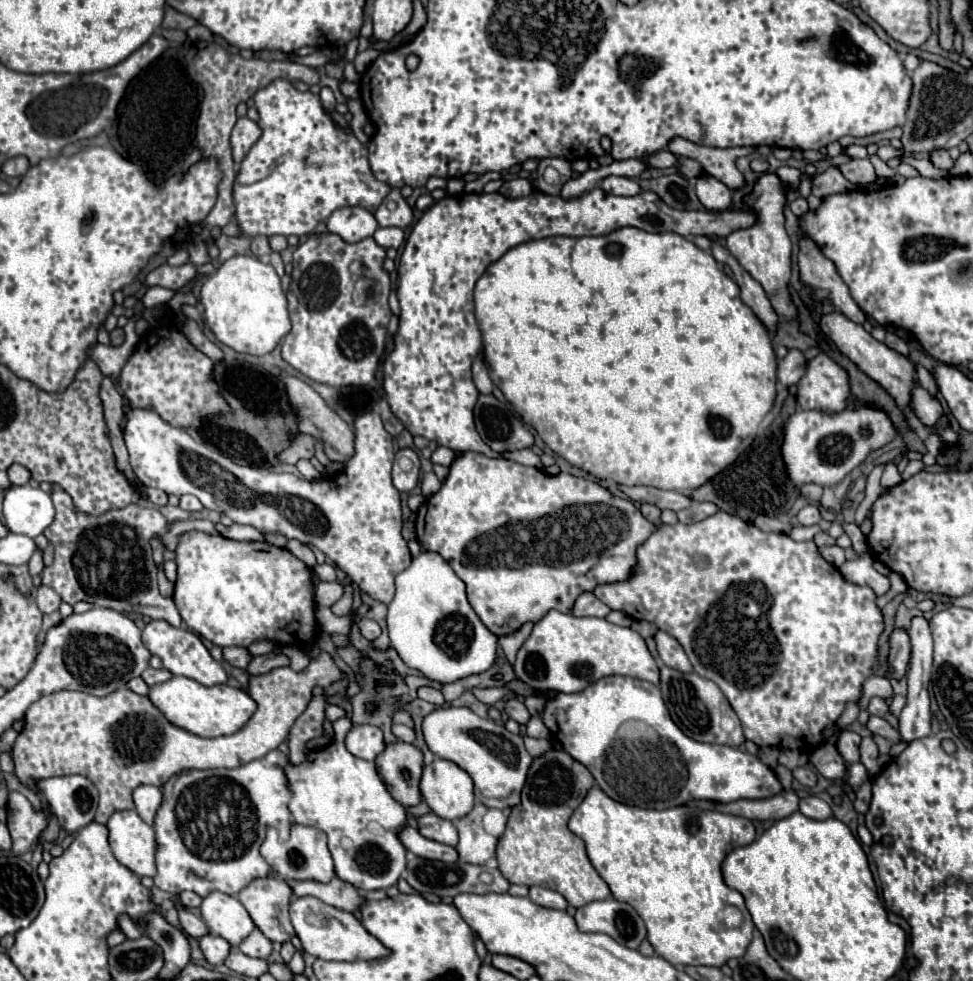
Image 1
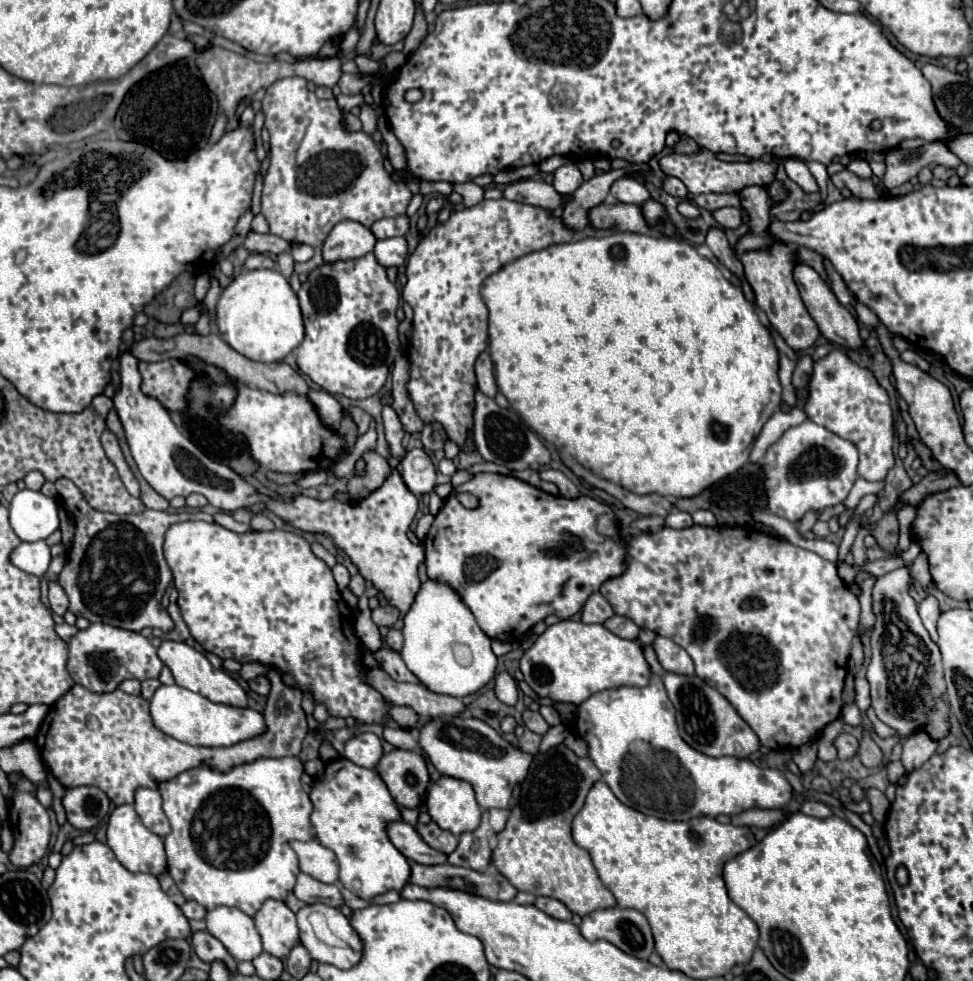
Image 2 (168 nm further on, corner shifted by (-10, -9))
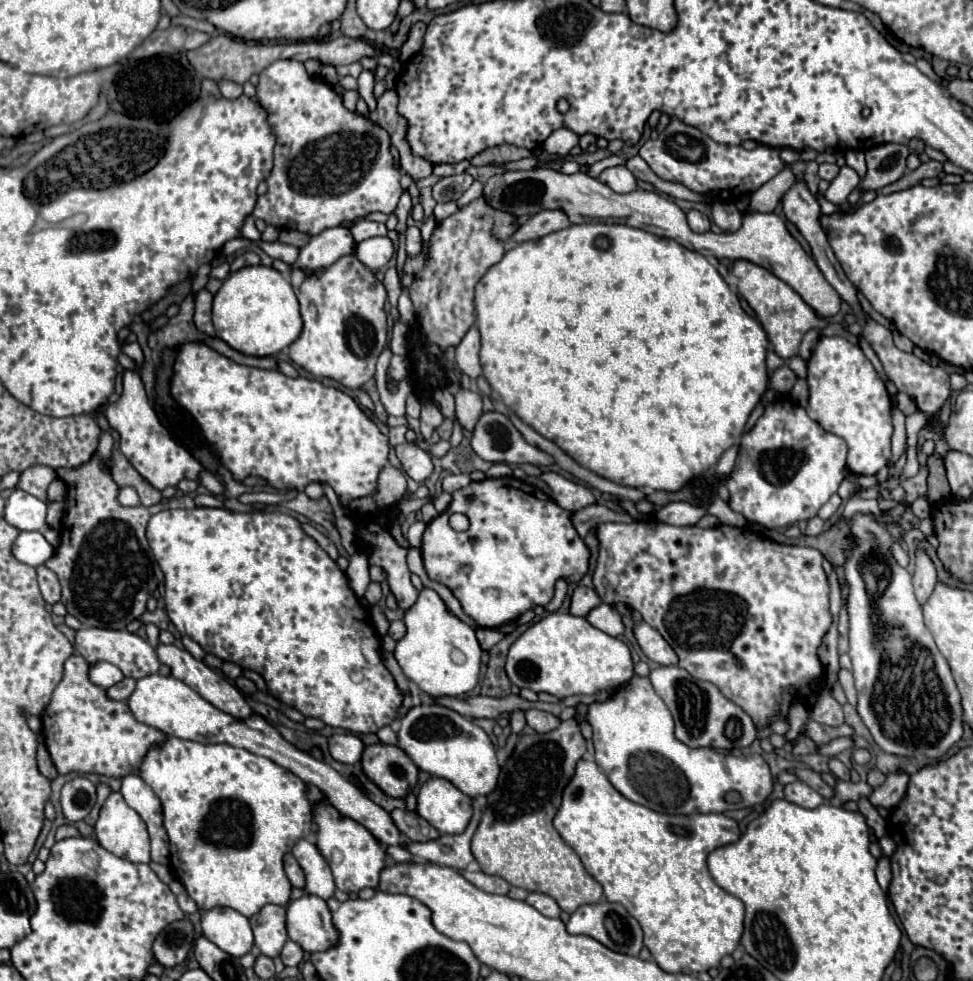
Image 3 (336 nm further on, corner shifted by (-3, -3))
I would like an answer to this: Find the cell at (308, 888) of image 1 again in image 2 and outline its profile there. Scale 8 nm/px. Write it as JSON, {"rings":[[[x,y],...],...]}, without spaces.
{"rings":[[[304,872],[298,874],[294,894],[296,894],[296,898],[300,898],[306,904],[322,902],[322,904],[328,904],[328,906],[334,906],[334,908],[340,908],[344,904],[342,894],[340,894],[340,890],[336,886],[322,884],[322,882],[318,882],[316,878],[312,878],[312,876],[304,874]]]}

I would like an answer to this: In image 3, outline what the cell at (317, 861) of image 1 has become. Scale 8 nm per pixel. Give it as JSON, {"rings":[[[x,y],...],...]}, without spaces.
{"rings":[[[299,840],[293,846],[293,856],[305,872],[305,880],[307,880],[305,892],[315,894],[323,900],[329,900],[335,892],[335,882],[333,882],[327,860],[317,850],[317,846],[311,844],[309,840]]]}

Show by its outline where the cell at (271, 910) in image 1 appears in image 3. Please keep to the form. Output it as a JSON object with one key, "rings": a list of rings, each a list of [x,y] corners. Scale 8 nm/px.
{"rings":[[[265,904],[255,916],[249,918],[255,946],[261,954],[275,958],[279,956],[283,944],[287,942],[287,928],[285,928],[285,908],[275,904]]]}

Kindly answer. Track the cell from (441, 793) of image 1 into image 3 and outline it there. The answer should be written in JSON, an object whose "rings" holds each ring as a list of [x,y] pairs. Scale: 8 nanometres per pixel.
{"rings":[[[429,778],[417,796],[417,814],[441,834],[463,832],[471,820],[471,798],[445,778]]]}

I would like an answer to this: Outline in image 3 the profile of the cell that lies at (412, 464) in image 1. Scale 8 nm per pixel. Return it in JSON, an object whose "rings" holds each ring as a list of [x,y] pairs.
{"rings":[[[409,442],[399,444],[395,446],[395,452],[403,466],[403,472],[415,482],[423,482],[433,472],[431,456],[425,450],[421,450],[417,444],[409,444]]]}

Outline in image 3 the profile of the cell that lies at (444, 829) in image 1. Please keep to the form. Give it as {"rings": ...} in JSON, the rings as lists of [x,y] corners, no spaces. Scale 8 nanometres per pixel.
{"rings":[[[393,810],[391,818],[397,824],[397,828],[403,832],[403,836],[407,836],[411,842],[429,842],[441,836],[439,830],[433,828],[427,820],[423,820],[417,812]]]}

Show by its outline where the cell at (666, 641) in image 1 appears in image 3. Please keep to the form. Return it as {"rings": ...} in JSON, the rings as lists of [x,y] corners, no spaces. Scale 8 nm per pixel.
{"rings":[[[641,622],[635,626],[635,638],[645,652],[645,656],[663,666],[675,666],[679,662],[675,650],[665,642],[665,638],[649,624]]]}

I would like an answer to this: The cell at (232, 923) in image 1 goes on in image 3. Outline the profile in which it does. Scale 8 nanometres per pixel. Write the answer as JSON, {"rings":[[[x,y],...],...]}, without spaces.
{"rings":[[[213,908],[201,914],[203,934],[231,956],[243,956],[253,950],[253,932],[249,920],[233,908]]]}

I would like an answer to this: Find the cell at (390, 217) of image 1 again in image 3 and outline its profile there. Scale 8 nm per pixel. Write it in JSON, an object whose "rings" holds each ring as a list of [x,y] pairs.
{"rings":[[[359,220],[351,226],[351,232],[355,242],[363,242],[373,236],[387,236],[387,226],[379,222],[371,222],[371,220]]]}

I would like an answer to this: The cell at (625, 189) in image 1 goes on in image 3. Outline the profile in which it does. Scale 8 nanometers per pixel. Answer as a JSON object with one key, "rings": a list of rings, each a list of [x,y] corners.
{"rings":[[[615,166],[615,168],[607,168],[601,172],[599,180],[603,184],[607,184],[613,192],[625,194],[625,192],[633,192],[637,188],[637,180],[635,176],[625,168],[625,166]]]}

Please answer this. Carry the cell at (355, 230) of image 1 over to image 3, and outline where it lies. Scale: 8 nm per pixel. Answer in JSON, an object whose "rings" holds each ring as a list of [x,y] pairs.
{"rings":[[[335,226],[325,228],[321,234],[313,236],[303,248],[293,264],[293,268],[301,270],[321,270],[339,260],[341,256],[355,252],[355,238],[349,228]]]}

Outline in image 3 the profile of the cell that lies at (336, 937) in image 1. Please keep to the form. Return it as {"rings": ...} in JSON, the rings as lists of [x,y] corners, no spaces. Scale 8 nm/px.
{"rings":[[[303,894],[287,906],[287,932],[293,942],[297,942],[305,952],[321,952],[325,948],[333,948],[337,944],[337,928],[335,940],[331,940],[331,930],[323,926],[321,914],[317,910],[317,902],[321,898],[313,894]]]}

